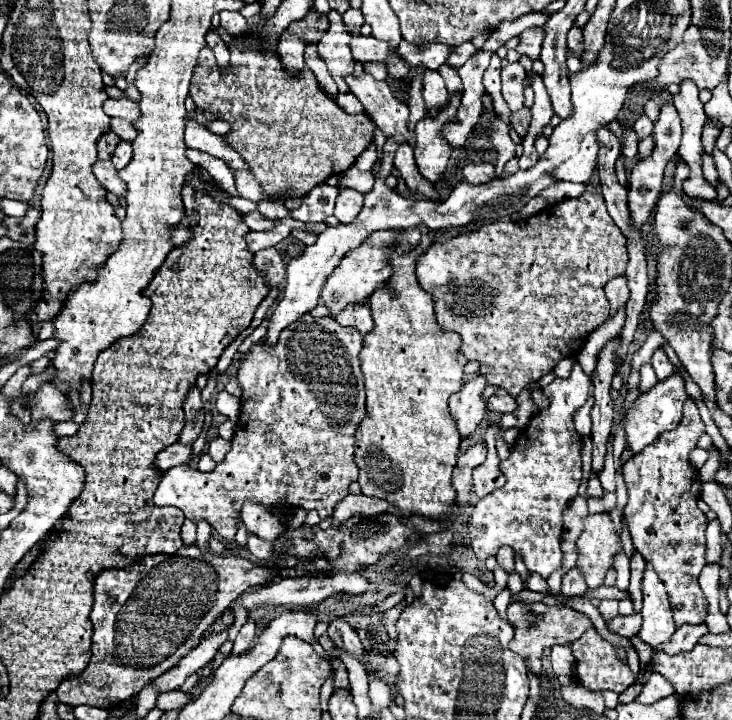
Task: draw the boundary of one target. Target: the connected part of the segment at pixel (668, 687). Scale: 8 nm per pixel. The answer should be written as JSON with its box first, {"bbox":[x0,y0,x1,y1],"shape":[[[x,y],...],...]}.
{"bbox":[642,674,674,704],"shape":[[[658,674],[658,678],[648,678],[648,682],[642,688],[642,702],[644,704],[652,704],[664,696],[674,694],[674,686],[662,676]]]}

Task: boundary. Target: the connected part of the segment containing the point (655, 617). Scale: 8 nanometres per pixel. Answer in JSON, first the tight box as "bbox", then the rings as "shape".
{"bbox":[638,566,676,648],"shape":[[[648,566],[644,572],[642,594],[644,594],[644,608],[642,608],[644,624],[642,630],[638,632],[638,638],[656,648],[672,638],[672,634],[676,632],[676,624],[672,620],[672,610],[664,584],[660,582],[652,566]]]}

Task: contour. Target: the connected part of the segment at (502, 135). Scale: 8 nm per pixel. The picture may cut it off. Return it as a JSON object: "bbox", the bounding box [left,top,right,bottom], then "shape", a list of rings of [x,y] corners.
{"bbox":[492,120,516,178],"shape":[[[502,120],[494,122],[494,132],[492,132],[492,144],[498,150],[498,164],[496,164],[496,178],[502,176],[502,168],[508,160],[516,156],[516,144],[508,136],[508,126]]]}

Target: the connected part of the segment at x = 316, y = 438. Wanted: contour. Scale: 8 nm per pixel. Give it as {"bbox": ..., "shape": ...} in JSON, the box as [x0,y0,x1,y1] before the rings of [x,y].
{"bbox":[154,314,366,540],"shape":[[[310,314],[294,320],[280,334],[274,348],[262,342],[254,344],[238,370],[242,408],[230,452],[212,472],[206,474],[188,464],[174,466],[164,472],[160,486],[154,492],[154,504],[176,506],[194,522],[200,518],[208,520],[224,540],[234,540],[238,530],[238,514],[246,500],[276,506],[284,496],[290,506],[316,510],[320,518],[330,516],[334,506],[348,496],[350,482],[358,478],[358,468],[354,464],[354,430],[364,418],[366,402],[358,360],[360,348],[362,334],[356,332],[356,328],[340,326],[334,318],[312,320]]]}

